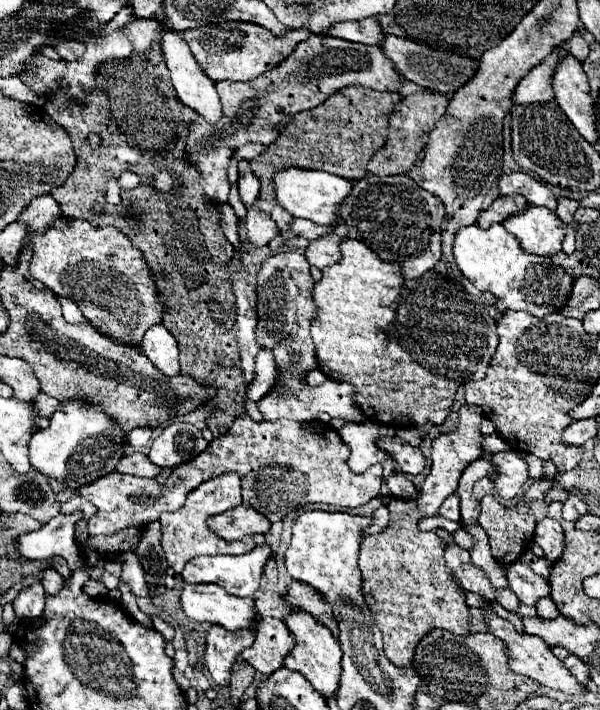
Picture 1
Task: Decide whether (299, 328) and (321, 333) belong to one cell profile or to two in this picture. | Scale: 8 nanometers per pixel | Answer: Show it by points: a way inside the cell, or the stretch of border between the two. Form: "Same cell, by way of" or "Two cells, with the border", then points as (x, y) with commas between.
Two cells, with the border (315, 283), (315, 286), (313, 287), (313, 303), (316, 303), (318, 315), (311, 325), (311, 337), (315, 346), (317, 367)

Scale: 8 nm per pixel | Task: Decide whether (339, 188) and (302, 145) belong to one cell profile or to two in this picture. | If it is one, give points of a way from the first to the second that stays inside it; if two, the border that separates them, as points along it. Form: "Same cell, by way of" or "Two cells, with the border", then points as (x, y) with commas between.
Two cells, with the border (276, 175), (277, 171), (296, 167), (302, 170), (321, 170), (328, 172), (328, 174), (335, 174), (346, 180), (353, 181)

